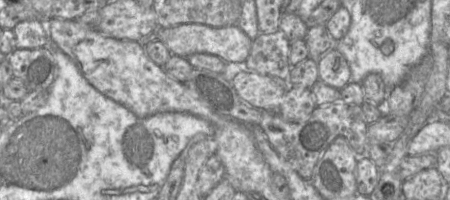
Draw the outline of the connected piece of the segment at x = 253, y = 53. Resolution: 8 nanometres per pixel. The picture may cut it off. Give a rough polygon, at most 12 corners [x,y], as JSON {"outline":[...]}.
{"outline":[[280,30],[252,40],[244,68],[287,82],[290,43]]}

